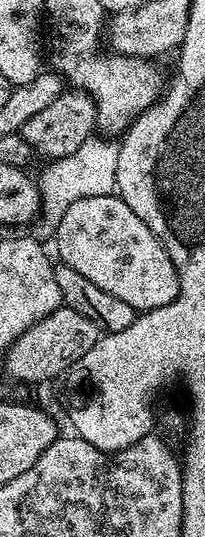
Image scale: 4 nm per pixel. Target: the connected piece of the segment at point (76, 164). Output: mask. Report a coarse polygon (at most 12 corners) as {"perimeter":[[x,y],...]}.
{"perimeter":[[93,136],[41,174],[38,227],[74,200],[116,194],[120,142]]}

